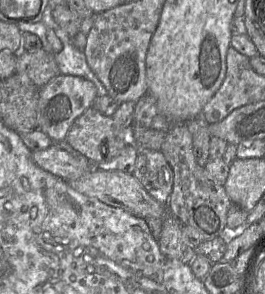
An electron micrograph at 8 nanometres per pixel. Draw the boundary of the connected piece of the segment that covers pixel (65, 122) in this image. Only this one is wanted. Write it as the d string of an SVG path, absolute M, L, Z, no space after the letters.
M58 75L38 92L38 129L55 142L64 141L73 122L88 108L98 96L96 86L89 80L72 75Z

